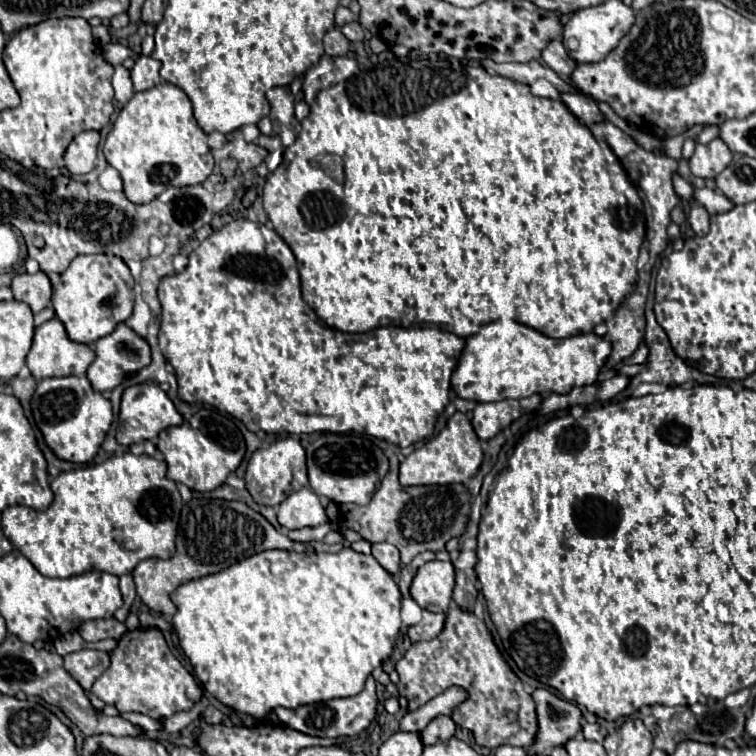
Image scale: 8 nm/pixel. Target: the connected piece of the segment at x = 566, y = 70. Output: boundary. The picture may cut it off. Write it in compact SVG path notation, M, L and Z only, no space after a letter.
M561 40L551 42L545 50L543 50L543 60L545 64L555 70L559 76L571 76L573 70L577 68L577 62L569 56L569 52L565 50L565 46L561 44Z

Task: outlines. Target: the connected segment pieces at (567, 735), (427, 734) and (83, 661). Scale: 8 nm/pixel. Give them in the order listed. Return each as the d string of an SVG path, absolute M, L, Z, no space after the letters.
M537 688L533 700L538 720L535 754L543 754L547 748L555 748L577 736L581 730L581 710L575 704L561 700L545 688Z
M437 716L431 724L421 732L423 744L437 744L445 742L455 734L455 722L449 716Z
M99 650L71 652L65 656L65 668L89 692L93 682L109 668L109 654Z

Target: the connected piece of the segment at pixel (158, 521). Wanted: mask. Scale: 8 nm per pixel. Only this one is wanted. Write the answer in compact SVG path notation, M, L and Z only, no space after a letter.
M125 452L121 456L111 456L101 464L61 472L51 480L51 490L55 500L47 510L9 506L3 510L1 518L3 534L43 576L69 578L91 570L121 576L133 572L137 562L145 558L171 558L175 554L177 522L183 502L175 482L167 478L167 464L163 460Z

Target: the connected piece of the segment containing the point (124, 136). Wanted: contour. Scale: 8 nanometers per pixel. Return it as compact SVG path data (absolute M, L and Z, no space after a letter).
M169 82L137 92L121 108L111 132L107 134L103 154L107 162L119 170L125 194L131 202L151 202L169 186L199 184L213 172L207 134L193 118L187 94Z

